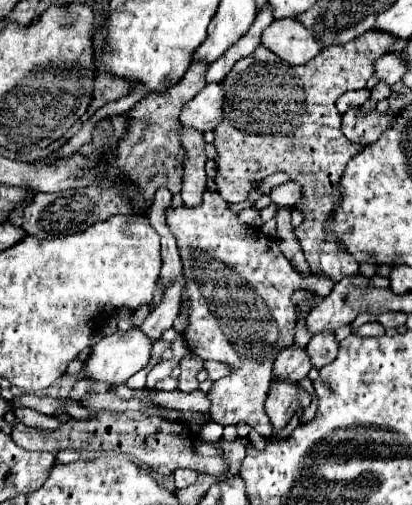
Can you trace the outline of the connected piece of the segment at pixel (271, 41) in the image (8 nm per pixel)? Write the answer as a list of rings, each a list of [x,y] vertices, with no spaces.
[[[295,18],[275,20],[261,38],[261,44],[273,50],[289,64],[307,64],[323,52],[323,44],[315,40],[315,32]]]

